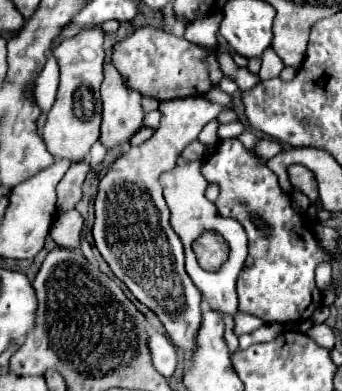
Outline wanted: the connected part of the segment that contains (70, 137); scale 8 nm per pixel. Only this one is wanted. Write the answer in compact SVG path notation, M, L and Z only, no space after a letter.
M100 28L84 30L82 34L64 40L54 52L60 66L60 86L56 102L46 118L42 138L48 150L56 158L70 158L72 162L84 160L90 152L90 146L100 138L100 120L102 120L102 64L104 64L104 32Z

